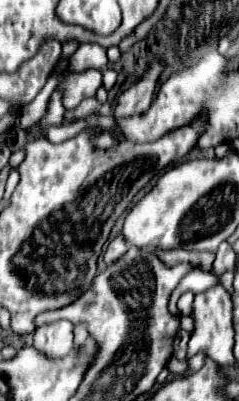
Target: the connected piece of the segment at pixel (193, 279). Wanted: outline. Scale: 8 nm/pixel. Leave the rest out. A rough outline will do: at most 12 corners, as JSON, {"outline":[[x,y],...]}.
{"outline":[[193,269],[171,294],[168,308],[179,315],[178,298],[187,291],[197,294],[221,283],[211,272]]}

